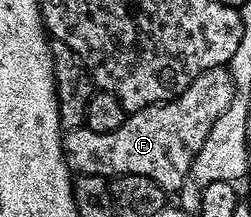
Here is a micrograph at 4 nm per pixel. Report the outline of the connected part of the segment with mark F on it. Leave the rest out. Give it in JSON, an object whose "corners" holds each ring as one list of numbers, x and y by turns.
{"corners":[[227,67,211,68,198,74,177,96,131,113,114,130,95,132,70,128,63,133,64,160,73,173,81,176,145,176,165,190,184,187,192,159,202,150,210,126,232,101,232,76]]}

